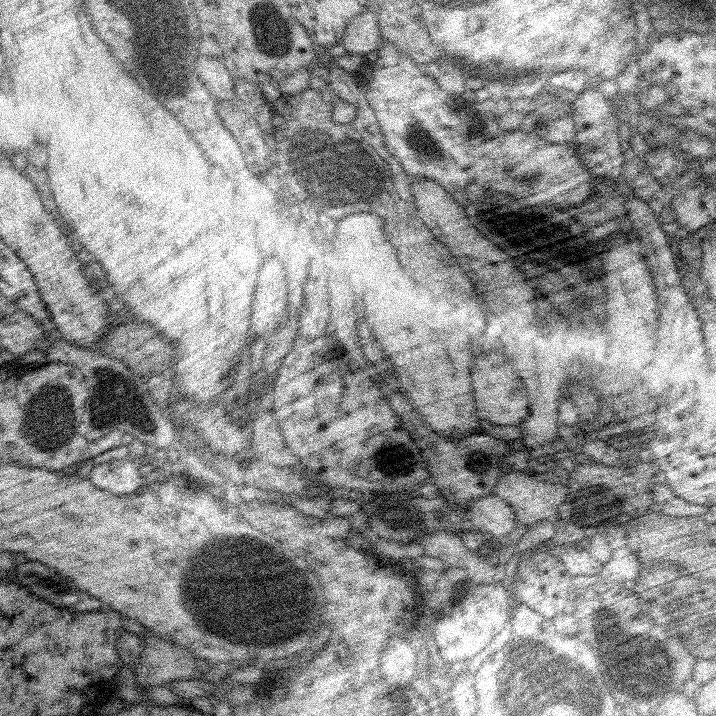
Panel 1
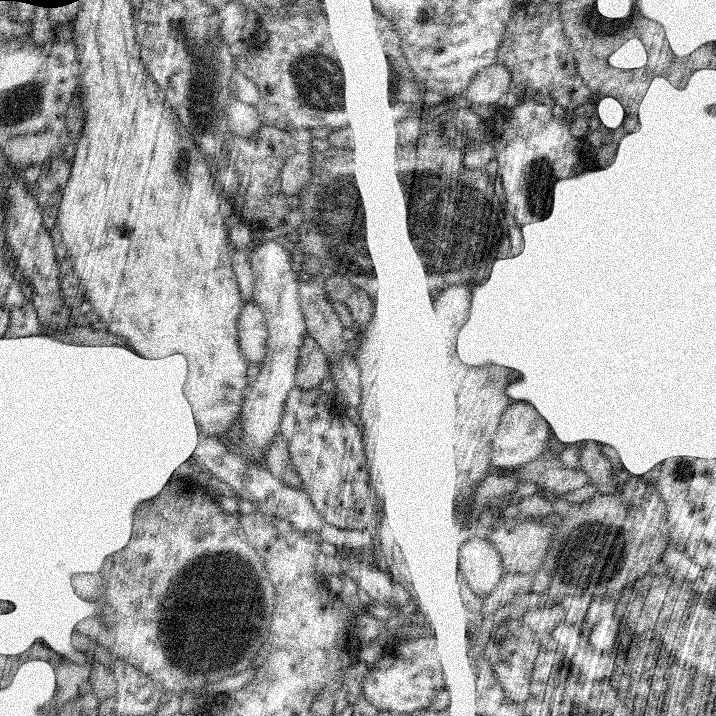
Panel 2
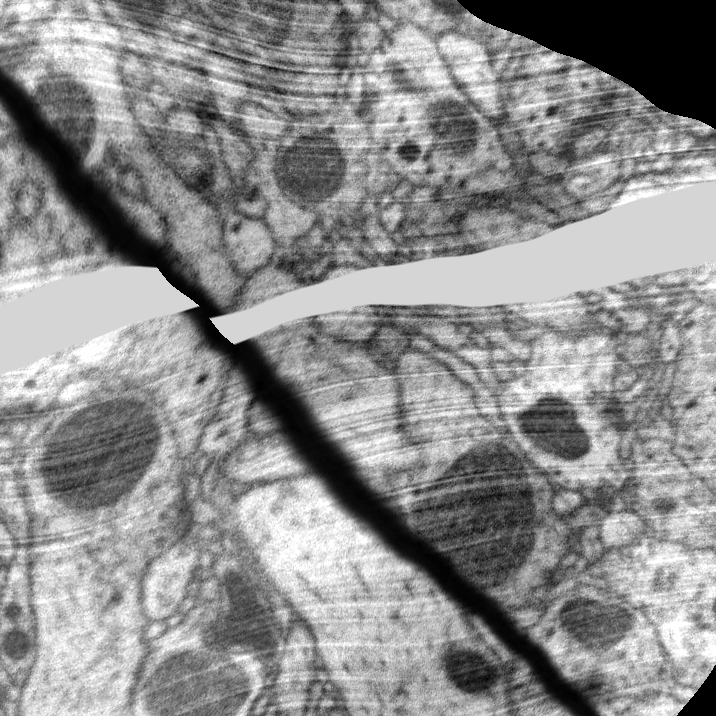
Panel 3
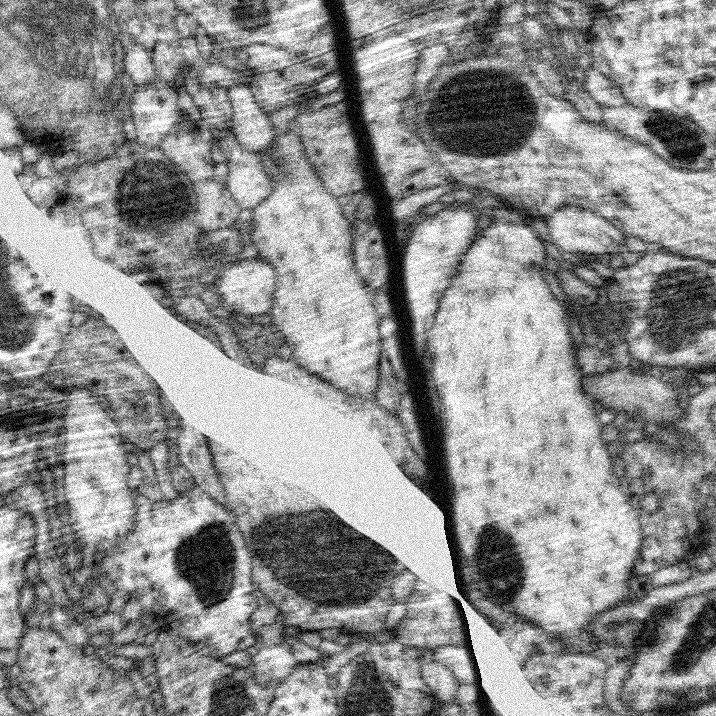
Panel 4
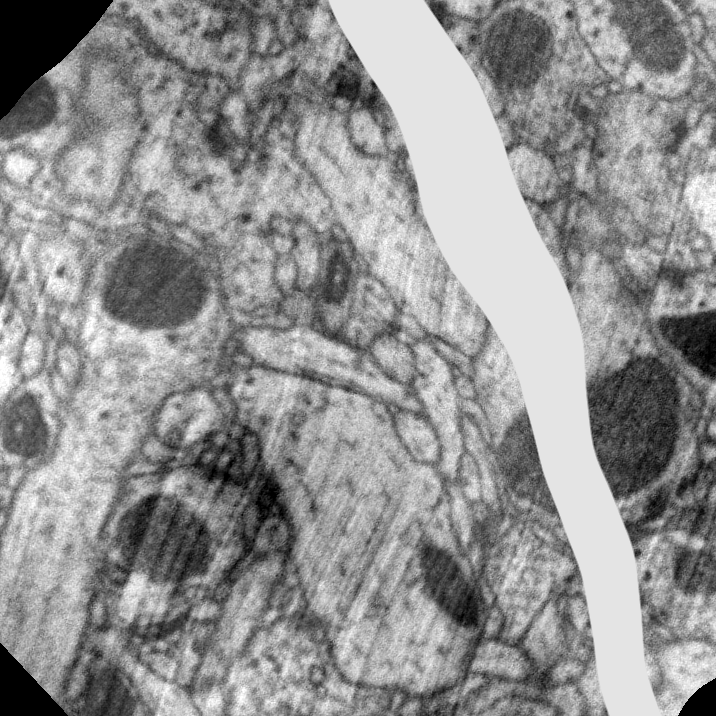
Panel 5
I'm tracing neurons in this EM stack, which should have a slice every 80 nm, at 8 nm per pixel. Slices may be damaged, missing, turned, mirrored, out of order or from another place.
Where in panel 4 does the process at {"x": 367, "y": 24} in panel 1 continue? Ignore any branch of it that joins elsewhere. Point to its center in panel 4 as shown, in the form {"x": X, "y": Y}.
{"x": 271, "y": 664}

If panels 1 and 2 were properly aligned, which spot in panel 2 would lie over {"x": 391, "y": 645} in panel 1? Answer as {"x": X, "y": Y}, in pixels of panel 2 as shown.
{"x": 317, "y": 682}

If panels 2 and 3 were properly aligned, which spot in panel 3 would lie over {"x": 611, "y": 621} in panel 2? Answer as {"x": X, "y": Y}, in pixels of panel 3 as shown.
{"x": 274, "y": 108}

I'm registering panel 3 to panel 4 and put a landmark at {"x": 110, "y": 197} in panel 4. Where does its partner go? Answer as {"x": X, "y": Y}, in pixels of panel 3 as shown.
{"x": 341, "y": 136}

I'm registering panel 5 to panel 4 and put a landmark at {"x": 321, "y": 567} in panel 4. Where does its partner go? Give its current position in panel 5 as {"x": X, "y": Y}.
{"x": 628, "y": 432}

